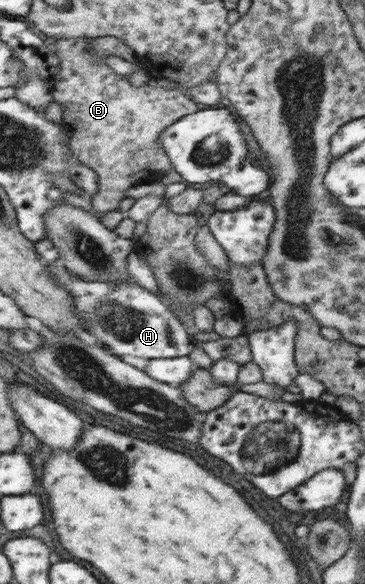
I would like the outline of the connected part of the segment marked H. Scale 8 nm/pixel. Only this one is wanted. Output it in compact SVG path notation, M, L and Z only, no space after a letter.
M61 261L51 263L49 267L53 277L76 297L80 318L84 318L88 326L89 338L110 348L115 355L129 354L149 360L182 358L193 354L198 347L175 310L149 288L141 286L137 278L131 276L123 282L87 282L79 274L71 272Z

